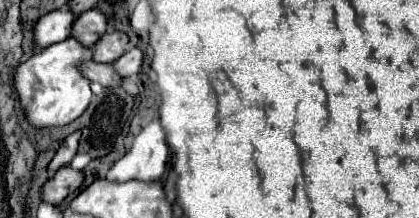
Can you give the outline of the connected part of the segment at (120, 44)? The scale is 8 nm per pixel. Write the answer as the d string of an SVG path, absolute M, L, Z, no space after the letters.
M107 31L95 45L93 45L93 61L97 63L113 63L123 55L129 47L129 37L123 31Z

